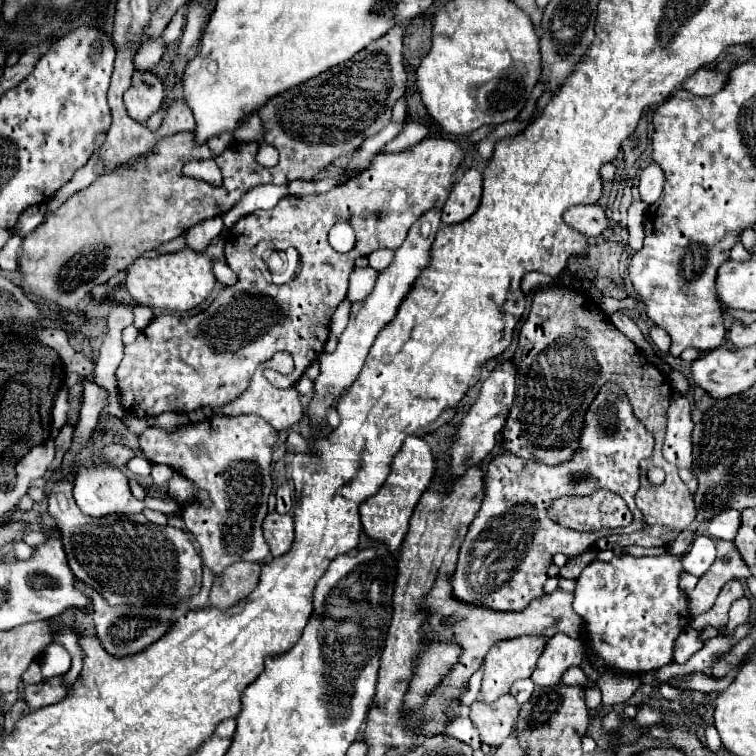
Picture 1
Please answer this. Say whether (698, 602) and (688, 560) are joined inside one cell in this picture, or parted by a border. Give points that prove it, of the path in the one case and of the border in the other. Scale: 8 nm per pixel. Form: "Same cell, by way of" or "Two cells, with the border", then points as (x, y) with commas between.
Two cells, with the border (698, 576), (704, 575), (709, 570), (709, 567), (711, 567), (711, 565), (715, 562), (717, 542)

